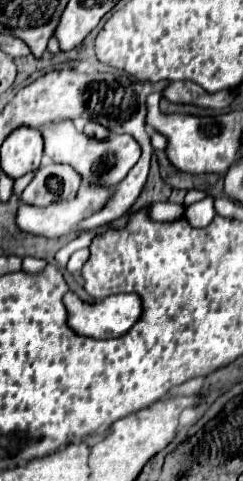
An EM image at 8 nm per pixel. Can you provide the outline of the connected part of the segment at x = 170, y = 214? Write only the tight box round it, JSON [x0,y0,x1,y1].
[147,202,183,220]

